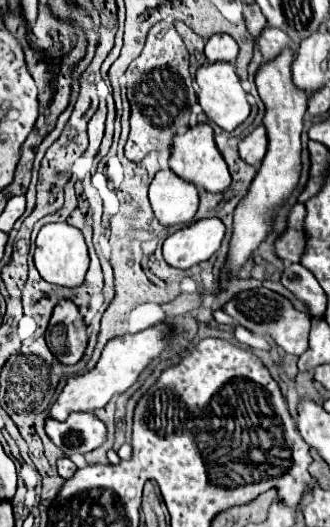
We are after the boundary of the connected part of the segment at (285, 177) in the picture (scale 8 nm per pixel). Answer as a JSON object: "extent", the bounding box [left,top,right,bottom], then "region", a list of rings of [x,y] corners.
{"extent":[225,48,307,272],"region":[[[285,48],[277,58],[265,62],[257,74],[255,84],[259,90],[259,96],[265,104],[265,116],[263,124],[267,128],[269,136],[269,150],[263,158],[263,164],[251,184],[249,194],[241,200],[239,208],[235,210],[235,224],[233,224],[233,238],[231,238],[231,252],[227,258],[225,272],[237,270],[243,266],[253,250],[263,242],[265,234],[271,230],[271,220],[275,210],[281,206],[281,202],[293,192],[293,188],[299,182],[301,172],[301,132],[303,132],[303,116],[307,112],[307,94],[299,90],[291,80],[291,62],[293,52]]]}

